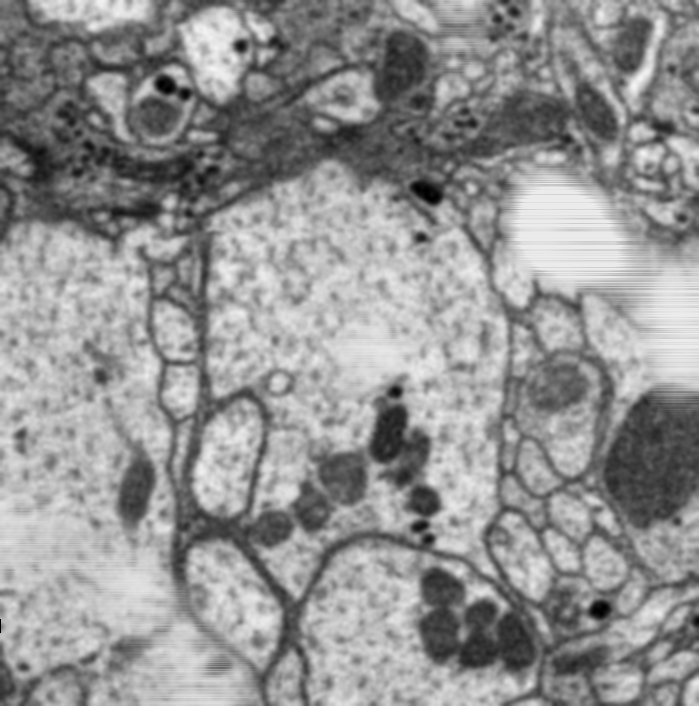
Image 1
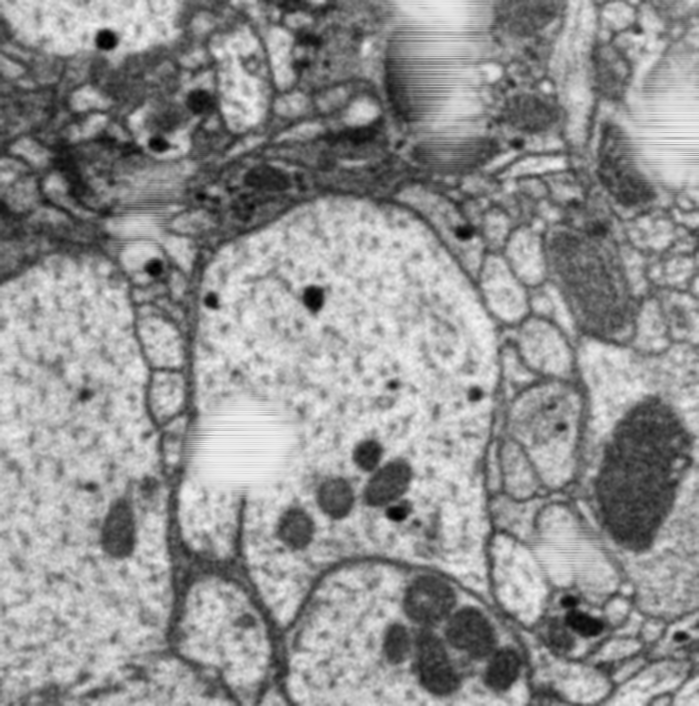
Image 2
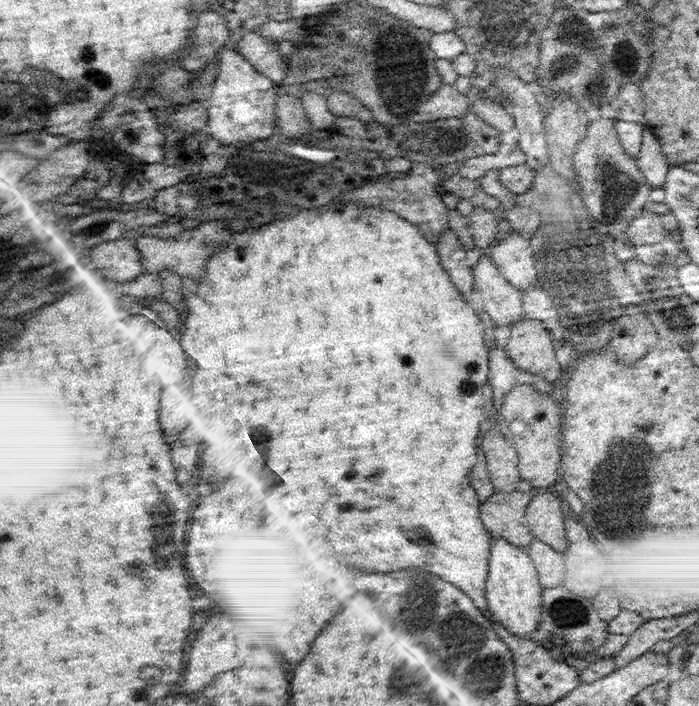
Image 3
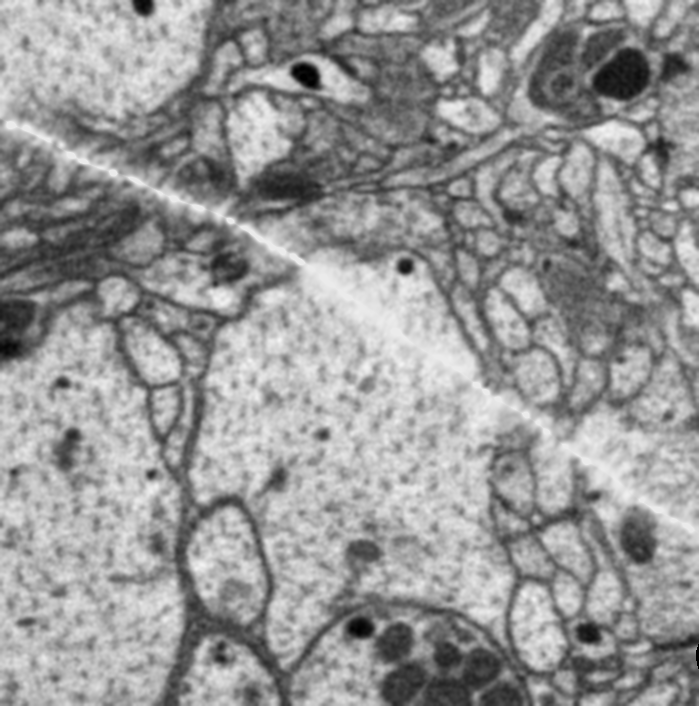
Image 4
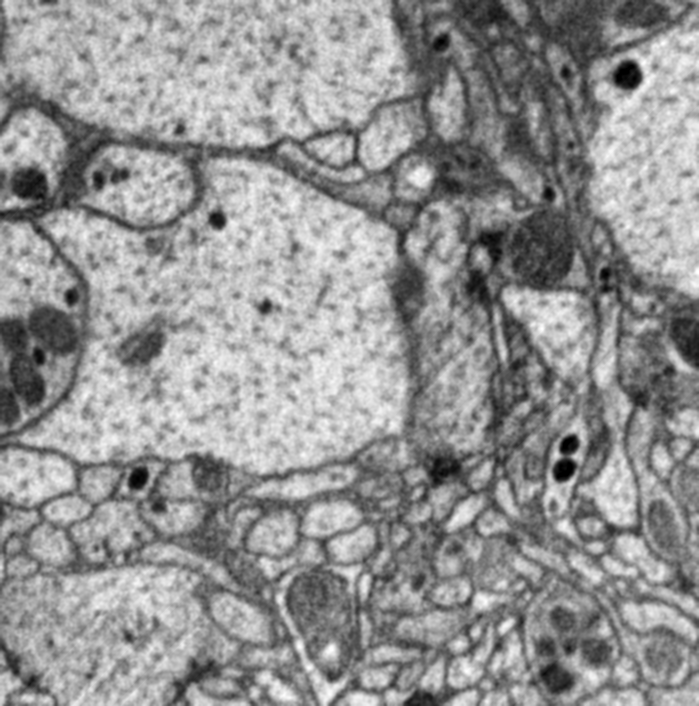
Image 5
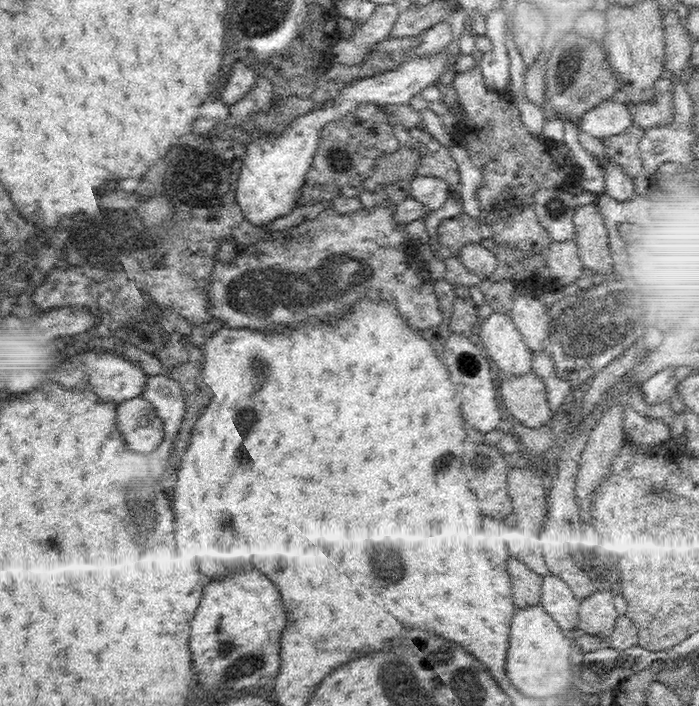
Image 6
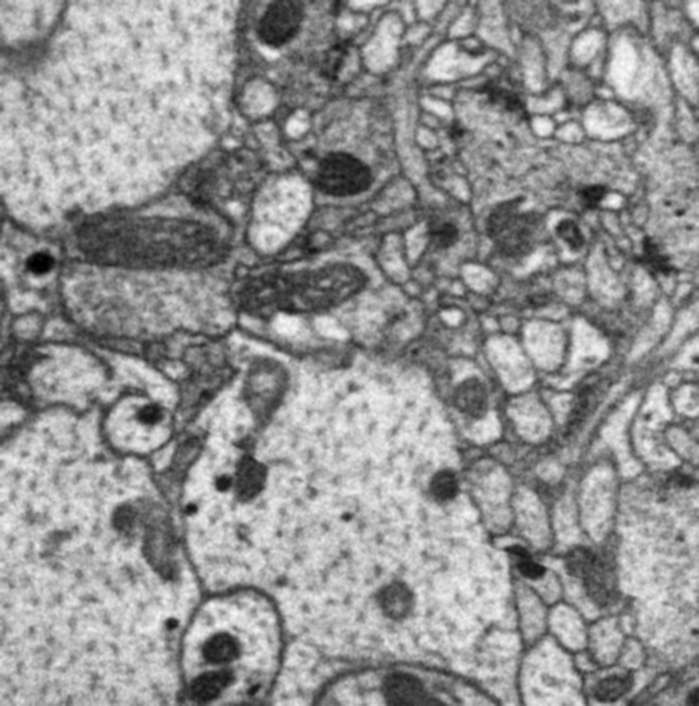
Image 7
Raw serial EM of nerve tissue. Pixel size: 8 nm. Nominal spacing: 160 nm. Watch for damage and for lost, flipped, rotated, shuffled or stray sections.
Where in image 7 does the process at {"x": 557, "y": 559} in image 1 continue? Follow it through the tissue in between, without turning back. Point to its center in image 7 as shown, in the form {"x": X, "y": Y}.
{"x": 564, "y": 622}

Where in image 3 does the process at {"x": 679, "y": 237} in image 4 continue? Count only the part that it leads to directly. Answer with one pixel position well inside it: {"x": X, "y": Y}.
{"x": 685, "y": 192}

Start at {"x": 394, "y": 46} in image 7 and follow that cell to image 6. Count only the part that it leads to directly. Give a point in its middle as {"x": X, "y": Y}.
{"x": 357, "y": 50}

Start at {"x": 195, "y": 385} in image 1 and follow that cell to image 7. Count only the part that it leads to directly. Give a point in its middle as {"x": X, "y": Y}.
{"x": 137, "y": 424}

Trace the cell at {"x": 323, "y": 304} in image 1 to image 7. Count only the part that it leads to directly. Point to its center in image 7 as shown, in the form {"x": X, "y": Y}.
{"x": 331, "y": 484}

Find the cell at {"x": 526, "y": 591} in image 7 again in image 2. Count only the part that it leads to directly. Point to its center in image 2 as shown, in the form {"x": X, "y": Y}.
{"x": 520, "y": 519}

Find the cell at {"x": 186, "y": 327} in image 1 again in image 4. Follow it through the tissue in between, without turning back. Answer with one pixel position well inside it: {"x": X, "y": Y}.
{"x": 156, "y": 360}

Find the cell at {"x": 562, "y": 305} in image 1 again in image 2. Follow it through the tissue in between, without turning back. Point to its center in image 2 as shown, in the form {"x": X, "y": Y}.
{"x": 544, "y": 348}

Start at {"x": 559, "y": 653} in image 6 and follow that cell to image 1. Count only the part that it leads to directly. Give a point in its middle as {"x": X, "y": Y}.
{"x": 517, "y": 547}

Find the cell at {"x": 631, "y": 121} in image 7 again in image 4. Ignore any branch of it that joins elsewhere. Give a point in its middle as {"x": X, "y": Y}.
{"x": 620, "y": 137}

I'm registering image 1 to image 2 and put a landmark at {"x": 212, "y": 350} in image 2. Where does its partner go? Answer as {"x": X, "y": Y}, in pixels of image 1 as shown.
{"x": 225, "y": 348}

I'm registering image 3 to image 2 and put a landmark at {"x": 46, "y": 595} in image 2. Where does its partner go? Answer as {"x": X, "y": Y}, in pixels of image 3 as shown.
{"x": 58, "y": 609}

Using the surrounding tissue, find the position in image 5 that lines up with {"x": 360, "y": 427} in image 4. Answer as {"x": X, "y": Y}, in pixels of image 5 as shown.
{"x": 280, "y": 343}

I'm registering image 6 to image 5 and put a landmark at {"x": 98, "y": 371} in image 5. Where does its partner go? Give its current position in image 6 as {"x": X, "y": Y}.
{"x": 417, "y": 587}

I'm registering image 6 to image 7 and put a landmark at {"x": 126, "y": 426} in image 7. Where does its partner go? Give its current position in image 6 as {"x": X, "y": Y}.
{"x": 117, "y": 432}

